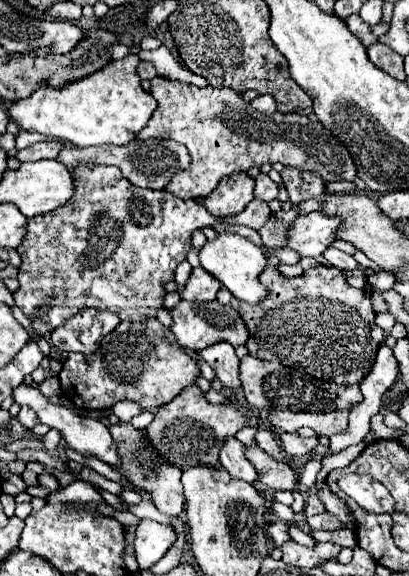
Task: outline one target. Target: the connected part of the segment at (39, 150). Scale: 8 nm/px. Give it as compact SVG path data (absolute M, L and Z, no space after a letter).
M36 142L24 150L18 152L20 162L34 162L34 160L44 160L44 158L58 158L60 146L56 142Z

